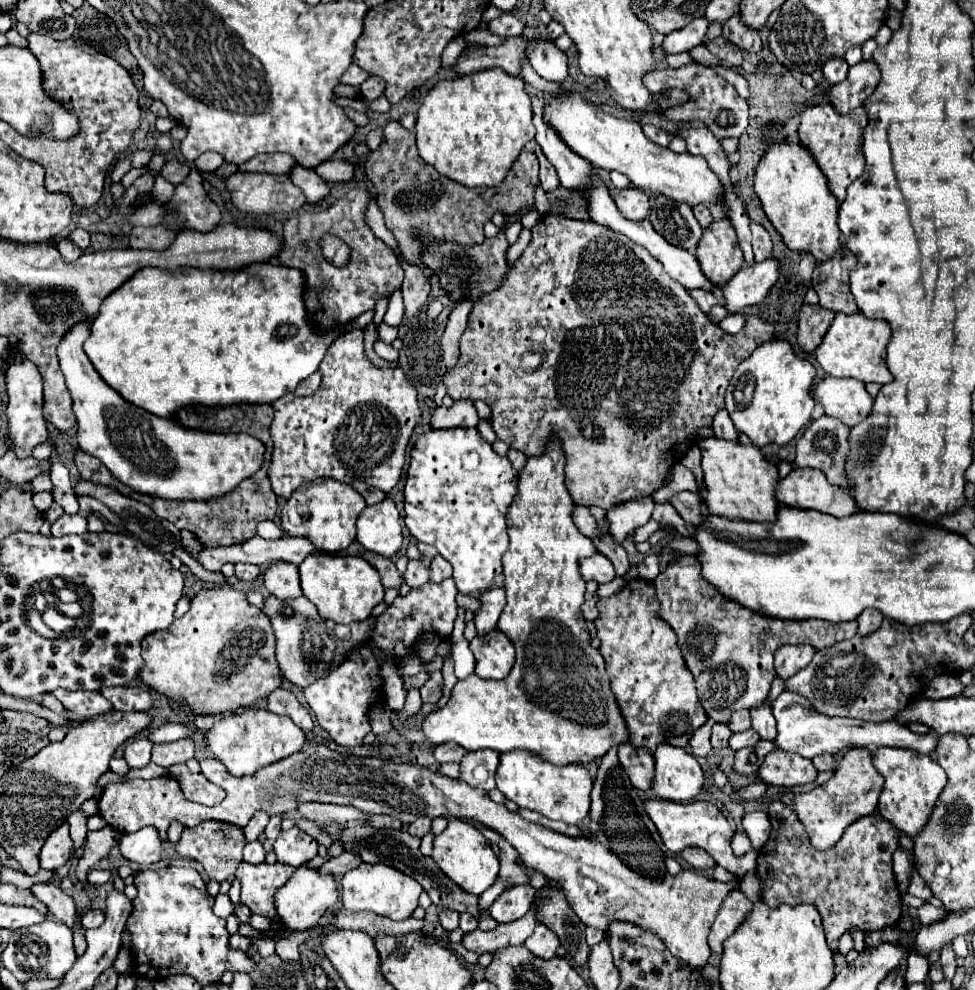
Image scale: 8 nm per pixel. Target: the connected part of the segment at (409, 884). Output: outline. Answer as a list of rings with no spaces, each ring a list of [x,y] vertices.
[[[360,864],[354,870],[346,872],[342,878],[342,902],[346,910],[366,910],[380,916],[388,916],[392,920],[408,918],[418,906],[418,896],[422,886],[410,878],[408,874],[400,874],[386,864]]]

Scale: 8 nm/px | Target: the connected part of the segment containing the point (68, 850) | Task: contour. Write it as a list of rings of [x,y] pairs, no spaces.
[[[64,822],[46,838],[42,852],[40,852],[40,866],[44,870],[56,870],[64,866],[70,860],[70,856],[74,854],[74,840],[70,838],[68,830],[70,826],[68,822]]]

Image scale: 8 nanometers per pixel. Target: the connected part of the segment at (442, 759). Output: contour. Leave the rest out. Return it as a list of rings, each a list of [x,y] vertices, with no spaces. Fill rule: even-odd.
[[[444,742],[444,744],[438,744],[434,748],[434,758],[436,758],[438,764],[460,762],[464,754],[466,754],[466,750],[460,744],[456,744],[456,742]]]

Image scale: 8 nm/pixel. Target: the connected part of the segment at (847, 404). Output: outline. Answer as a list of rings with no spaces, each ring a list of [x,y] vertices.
[[[826,376],[814,388],[814,396],[822,402],[828,416],[838,418],[850,428],[860,424],[874,406],[874,398],[868,394],[866,384],[854,378]]]

